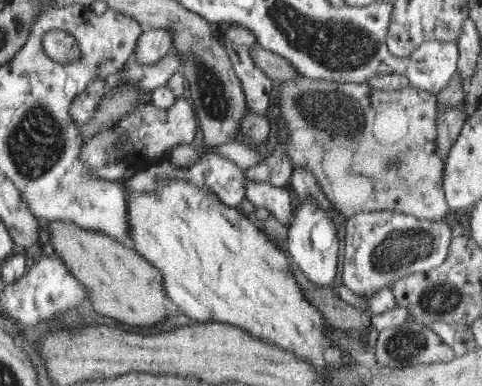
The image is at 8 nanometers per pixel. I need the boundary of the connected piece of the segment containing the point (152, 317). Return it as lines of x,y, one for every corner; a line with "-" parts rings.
69,220
46,222
51,245
63,264
88,291
94,317
106,315
130,325
153,325
168,319
170,312
164,275
129,247
103,232
83,229

